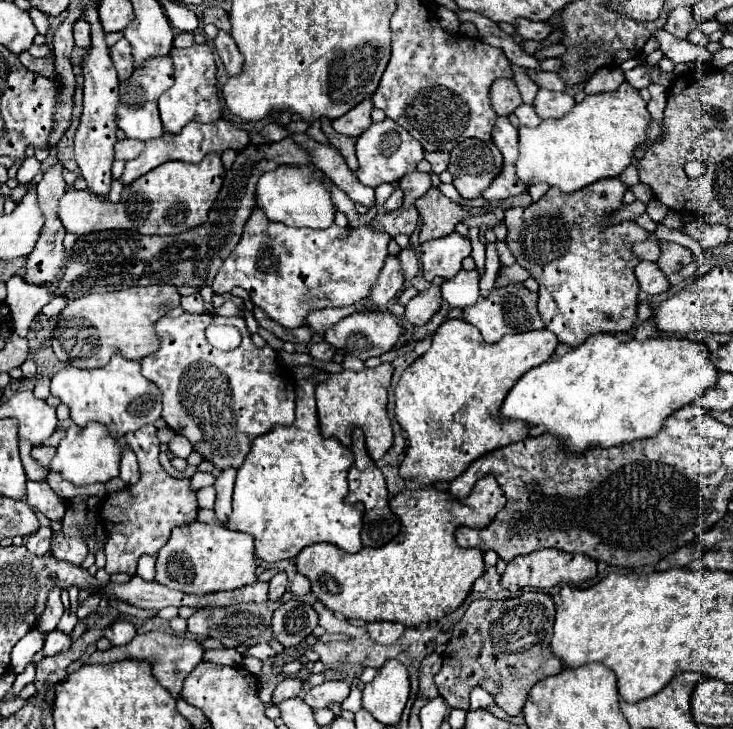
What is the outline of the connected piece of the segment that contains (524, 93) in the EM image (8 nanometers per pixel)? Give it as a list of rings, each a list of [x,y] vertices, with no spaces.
[[[513,66],[513,70],[517,72],[515,74],[515,82],[517,82],[517,88],[519,88],[519,92],[521,92],[521,98],[523,98],[523,102],[525,104],[533,104],[533,100],[535,100],[535,94],[537,94],[537,86],[531,82],[531,80],[527,80],[527,76],[525,76],[525,68],[519,68],[519,66]]]

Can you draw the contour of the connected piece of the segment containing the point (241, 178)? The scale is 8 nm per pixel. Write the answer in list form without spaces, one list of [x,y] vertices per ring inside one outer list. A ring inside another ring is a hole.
[[[283,138],[281,142],[273,142],[273,144],[265,144],[265,146],[253,146],[251,144],[245,150],[241,150],[237,154],[237,160],[235,160],[233,168],[227,170],[227,174],[225,174],[223,190],[219,192],[219,198],[217,198],[215,206],[209,212],[209,220],[205,224],[193,228],[193,230],[183,232],[183,234],[177,234],[177,236],[143,236],[143,234],[131,232],[131,230],[109,230],[109,232],[105,230],[105,232],[93,232],[93,234],[87,234],[87,236],[79,236],[67,264],[65,264],[65,272],[63,272],[61,280],[55,286],[55,294],[65,296],[67,300],[77,300],[79,296],[93,294],[93,292],[125,290],[125,286],[149,286],[149,284],[195,286],[195,288],[211,286],[217,270],[221,268],[225,258],[233,252],[233,248],[237,246],[237,242],[241,238],[241,232],[243,232],[243,226],[245,226],[249,214],[255,208],[253,198],[255,198],[257,180],[261,178],[261,174],[265,174],[269,170],[275,170],[281,164],[305,166],[305,164],[311,164],[311,158],[291,138]]]

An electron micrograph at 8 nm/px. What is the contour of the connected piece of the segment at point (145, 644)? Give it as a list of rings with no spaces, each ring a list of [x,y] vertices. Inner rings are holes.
[[[147,632],[147,634],[137,634],[129,644],[125,646],[113,646],[105,652],[97,650],[91,658],[87,658],[85,662],[77,662],[77,664],[107,664],[107,662],[115,662],[115,660],[127,660],[127,658],[137,658],[137,660],[151,660],[153,662],[153,676],[161,682],[163,688],[167,688],[171,692],[171,696],[175,700],[181,698],[181,686],[183,680],[187,678],[187,674],[203,660],[203,646],[197,640],[189,640],[189,638],[179,638],[173,634],[163,634],[163,632]]]

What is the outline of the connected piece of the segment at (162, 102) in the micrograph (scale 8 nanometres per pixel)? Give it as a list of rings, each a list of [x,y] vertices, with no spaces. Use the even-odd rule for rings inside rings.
[[[193,44],[191,48],[173,48],[171,58],[175,62],[175,84],[159,98],[159,112],[165,130],[171,134],[179,134],[183,126],[191,120],[205,124],[219,120],[223,114],[223,104],[219,100],[217,66],[211,48],[207,44]]]

